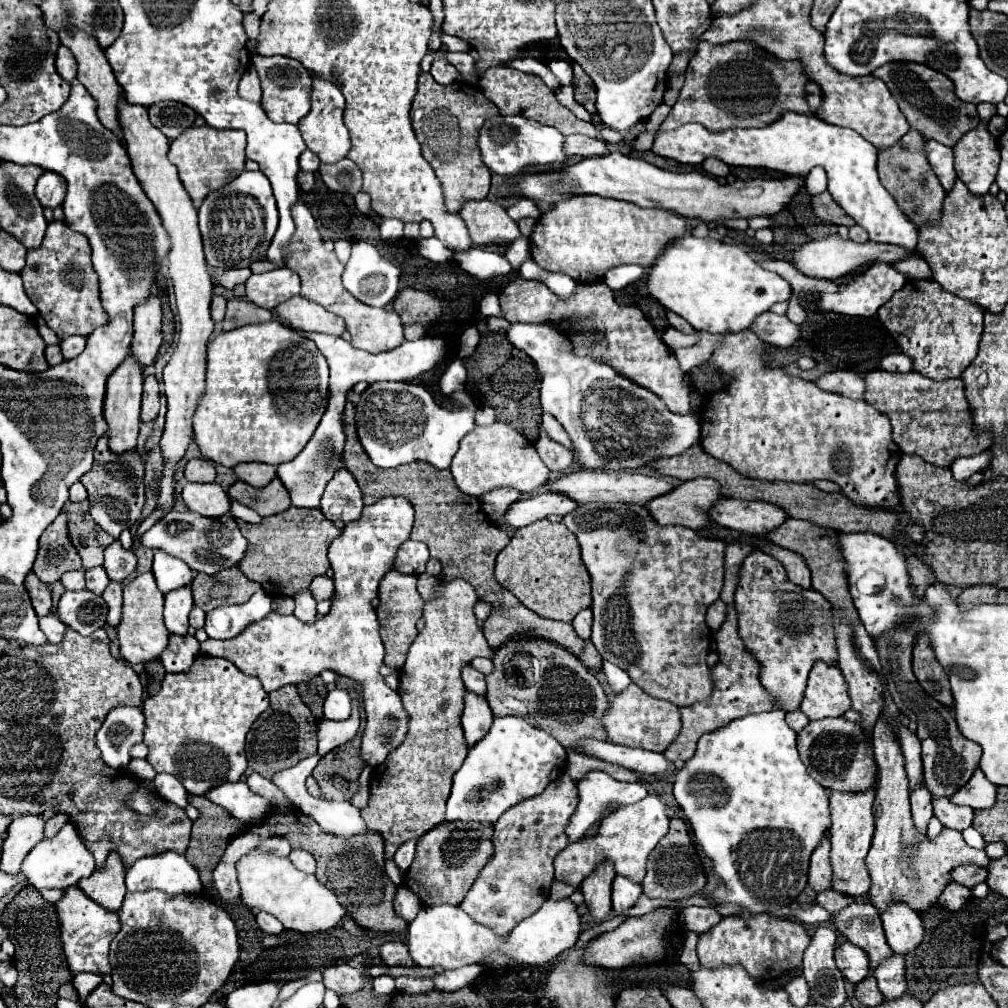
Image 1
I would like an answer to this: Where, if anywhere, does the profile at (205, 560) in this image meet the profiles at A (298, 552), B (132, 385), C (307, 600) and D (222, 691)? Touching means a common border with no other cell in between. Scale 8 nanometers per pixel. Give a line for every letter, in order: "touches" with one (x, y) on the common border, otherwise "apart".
A: touches (244, 537)
B: apart
C: apart
D: apart

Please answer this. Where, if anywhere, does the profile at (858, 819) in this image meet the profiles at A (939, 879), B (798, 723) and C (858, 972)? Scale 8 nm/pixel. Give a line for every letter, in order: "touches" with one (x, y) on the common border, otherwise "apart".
A: touches (871, 840)
B: apart
C: apart

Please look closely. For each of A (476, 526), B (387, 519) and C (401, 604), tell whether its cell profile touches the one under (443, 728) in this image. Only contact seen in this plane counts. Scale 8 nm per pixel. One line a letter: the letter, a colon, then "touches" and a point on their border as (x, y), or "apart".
A: touches (465, 580)
B: touches (406, 728)
C: touches (408, 650)

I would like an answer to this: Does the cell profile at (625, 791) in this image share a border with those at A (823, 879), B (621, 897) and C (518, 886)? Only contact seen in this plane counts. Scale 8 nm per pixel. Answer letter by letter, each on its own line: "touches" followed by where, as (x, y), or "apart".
A: apart
B: apart
C: touches (573, 813)

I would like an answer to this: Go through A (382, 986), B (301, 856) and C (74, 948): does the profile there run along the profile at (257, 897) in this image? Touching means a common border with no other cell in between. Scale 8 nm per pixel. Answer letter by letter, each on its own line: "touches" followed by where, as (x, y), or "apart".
A: apart
B: touches (297, 867)
C: apart

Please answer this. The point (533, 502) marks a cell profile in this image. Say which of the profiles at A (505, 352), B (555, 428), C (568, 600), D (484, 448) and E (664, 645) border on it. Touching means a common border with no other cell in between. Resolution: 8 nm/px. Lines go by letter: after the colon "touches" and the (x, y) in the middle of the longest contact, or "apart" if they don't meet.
A: apart
B: apart
C: touches (531, 522)
D: touches (532, 493)
E: touches (571, 511)

